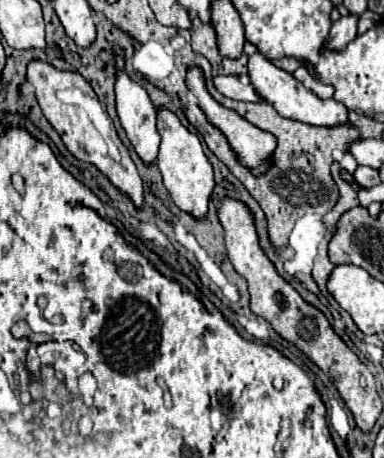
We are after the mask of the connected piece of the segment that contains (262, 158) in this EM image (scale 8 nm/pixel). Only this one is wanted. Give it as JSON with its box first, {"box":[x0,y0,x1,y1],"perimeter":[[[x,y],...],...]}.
{"box":[186,67,276,175],"perimeter":[[[192,67],[192,69],[188,71],[186,85],[188,85],[188,89],[190,89],[196,97],[198,97],[198,105],[200,105],[200,107],[202,107],[202,111],[206,113],[208,121],[210,121],[212,125],[216,125],[216,127],[218,127],[218,129],[226,135],[226,139],[228,139],[230,147],[238,153],[240,163],[244,163],[246,167],[250,167],[254,175],[264,173],[264,171],[268,169],[268,159],[270,159],[272,151],[276,149],[276,137],[274,137],[274,135],[270,135],[270,133],[266,133],[266,131],[262,131],[262,129],[258,129],[258,127],[254,127],[254,125],[250,125],[250,123],[248,123],[246,119],[242,119],[236,111],[226,109],[224,105],[220,105],[218,101],[214,101],[214,99],[212,99],[212,95],[206,91],[204,77],[202,77],[202,71],[200,71],[200,69]]]}

